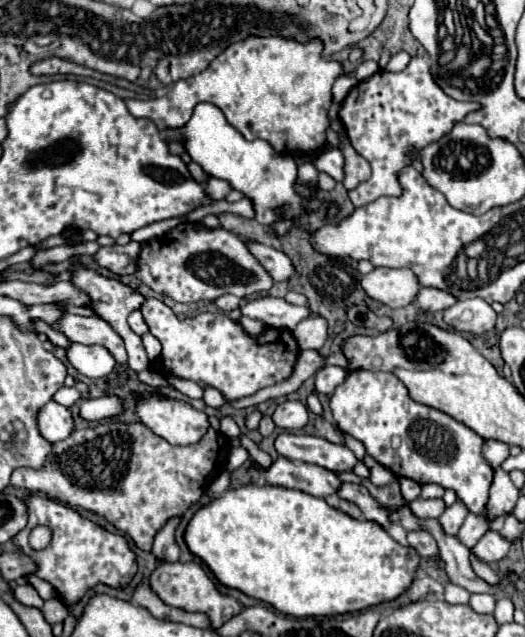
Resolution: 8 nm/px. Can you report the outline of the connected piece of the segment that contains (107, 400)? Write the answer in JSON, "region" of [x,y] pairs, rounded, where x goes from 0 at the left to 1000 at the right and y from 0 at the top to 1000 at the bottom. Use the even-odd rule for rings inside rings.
{"region":[[[215,619],[150,628],[150,653],[166,662],[189,662],[196,656],[230,653],[234,647],[238,647],[234,628],[227,622],[215,622]]]}

